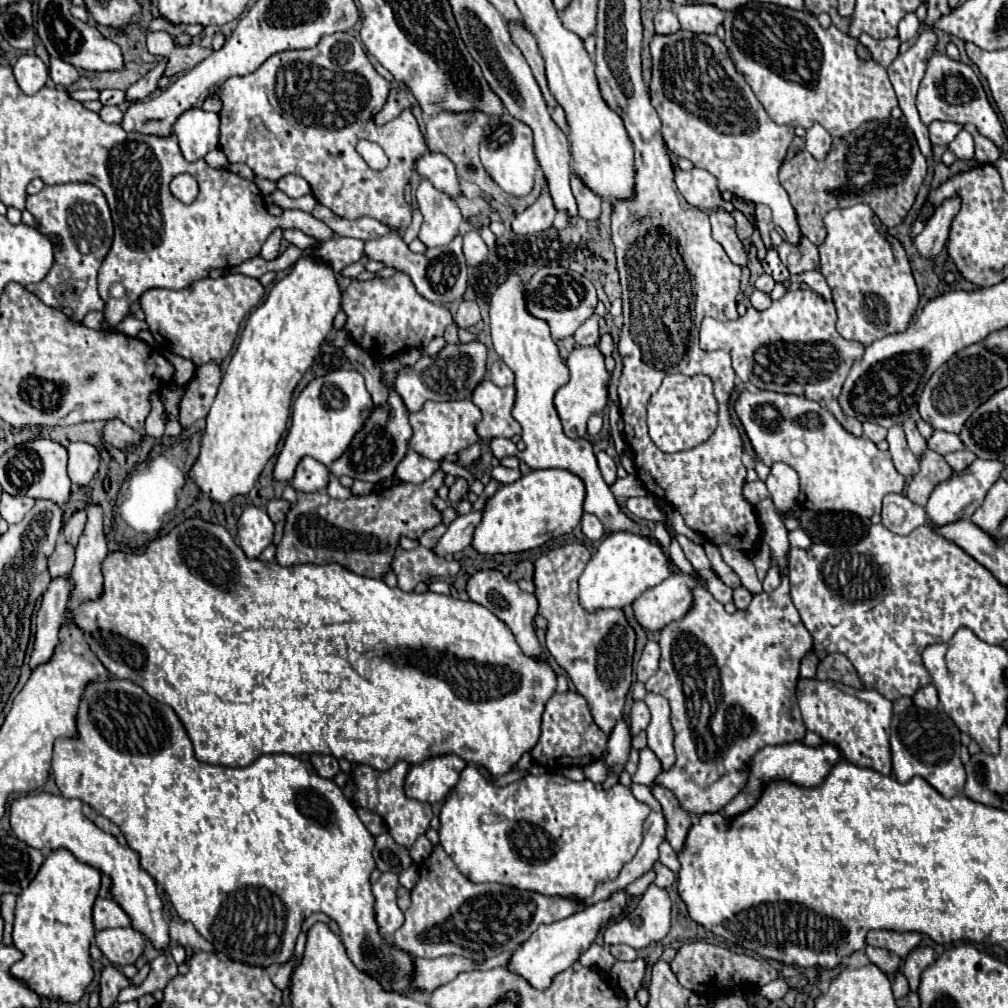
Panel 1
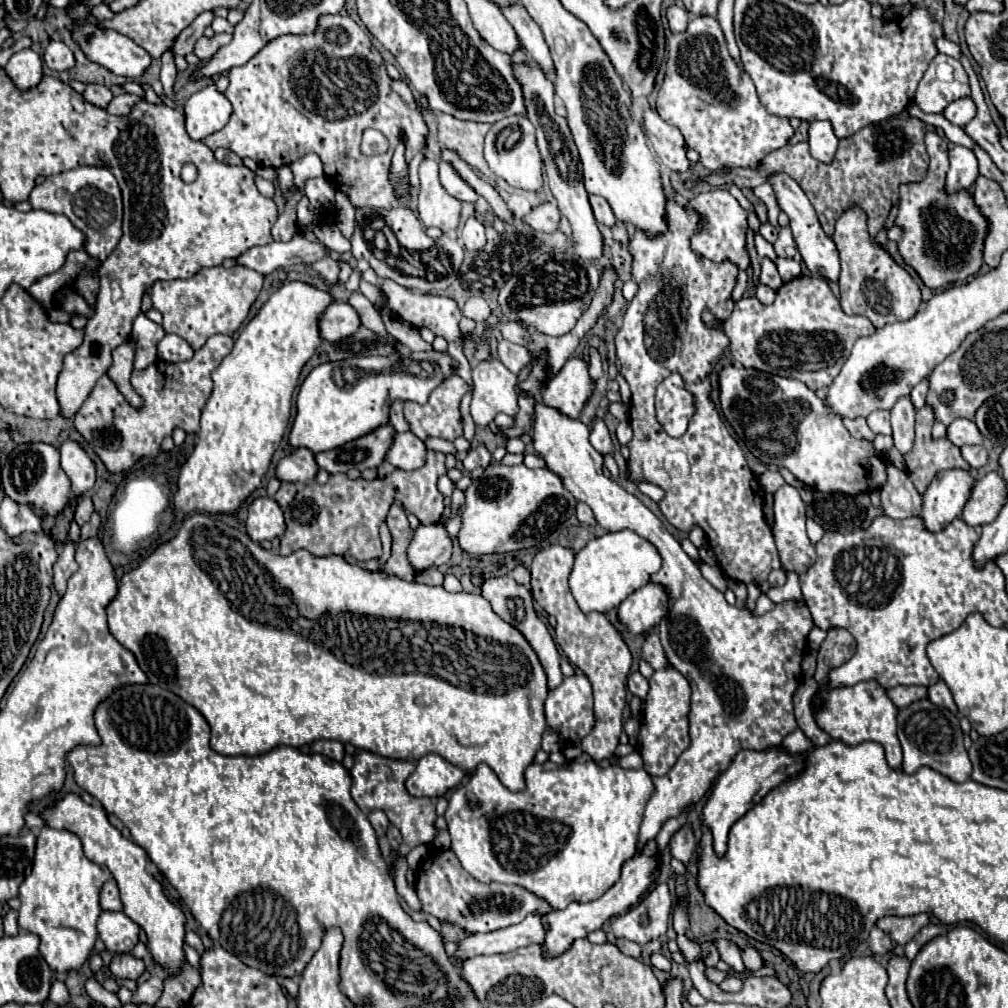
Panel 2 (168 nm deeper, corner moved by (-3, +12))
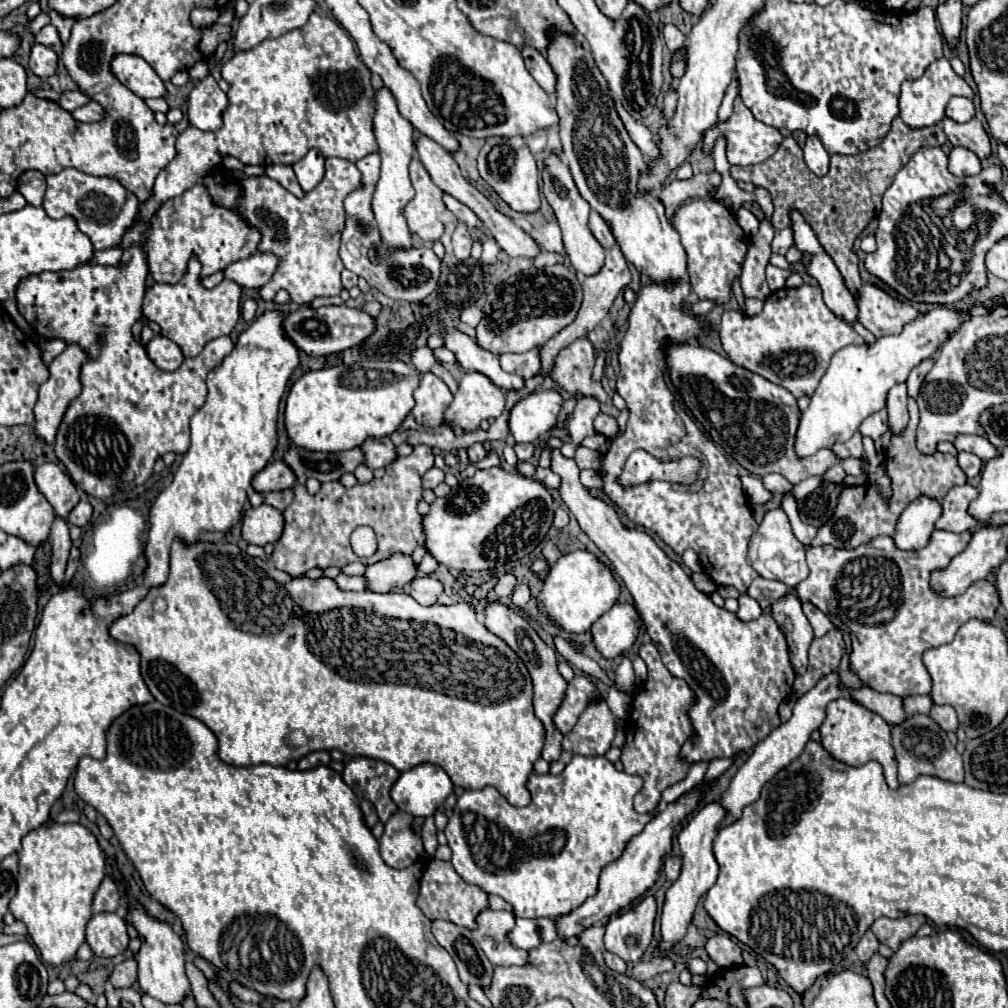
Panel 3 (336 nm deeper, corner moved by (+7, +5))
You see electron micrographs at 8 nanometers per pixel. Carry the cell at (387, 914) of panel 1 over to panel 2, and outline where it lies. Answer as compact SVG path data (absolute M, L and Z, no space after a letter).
M360 750L354 756L352 776L352 798L364 814L372 810L382 810L388 820L402 832L402 844L398 846L398 856L406 856L418 844L428 844L436 836L434 820L436 820L436 798L416 798L406 792L406 778L414 772L416 764L410 760L392 760L368 750Z

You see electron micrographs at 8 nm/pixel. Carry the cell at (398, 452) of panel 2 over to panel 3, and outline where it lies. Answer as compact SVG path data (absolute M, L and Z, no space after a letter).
M380 437L380 439L366 439L362 445L362 455L364 455L364 465L370 469L386 467L396 459L396 447L390 441L390 437Z

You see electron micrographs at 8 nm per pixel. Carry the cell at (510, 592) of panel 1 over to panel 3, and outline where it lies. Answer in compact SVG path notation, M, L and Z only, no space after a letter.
M492 603L486 607L486 617L484 617L484 625L488 631L492 631L494 635L498 635L504 643L508 643L508 647L524 661L524 665L528 667L528 673L532 677L532 683L534 683L534 713L536 717L544 723L546 727L546 743L544 743L544 751L542 751L542 757L548 761L548 763L554 763L560 759L560 753L562 753L562 747L560 747L560 741L562 741L562 735L560 731L556 731L554 723L552 723L552 715L558 711L560 703L564 701L564 691L568 687L566 679L558 673L558 661L556 661L556 653L554 649L550 649L540 637L538 633L528 625L528 621L520 615L516 615L510 607L502 605L502 603Z

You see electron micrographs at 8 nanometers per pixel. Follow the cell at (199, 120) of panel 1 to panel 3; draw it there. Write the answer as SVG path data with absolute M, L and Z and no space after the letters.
M215 55L207 60L210 73L206 79L198 81L188 97L188 119L190 125L198 127L200 131L216 131L222 127L222 113L228 107L228 97L212 76L216 65Z

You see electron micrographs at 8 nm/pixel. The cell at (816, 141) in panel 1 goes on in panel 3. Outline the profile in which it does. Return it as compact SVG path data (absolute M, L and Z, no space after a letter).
M808 137L806 145L804 145L804 161L808 165L808 169L818 175L824 177L828 173L828 165L830 165L830 155L826 153L826 149L822 147L818 137Z

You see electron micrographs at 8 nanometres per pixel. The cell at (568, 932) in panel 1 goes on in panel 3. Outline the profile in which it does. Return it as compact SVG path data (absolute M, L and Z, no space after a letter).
M704 781L704 785L700 789L692 789L686 795L682 795L680 799L676 799L674 803L668 803L668 807L664 811L658 811L656 817L652 817L646 823L646 827L642 829L640 835L636 835L628 841L620 859L616 859L604 867L604 871L600 875L600 883L598 883L598 893L592 895L592 899L586 899L572 913L556 919L556 929L562 937L580 935L590 925L600 923L604 917L618 913L618 909L622 909L622 907L628 907L632 901L636 901L644 891L648 891L656 883L658 873L662 869L662 859L672 849L672 833L674 833L676 825L698 807L698 803L702 801L702 789L706 789L706 787L708 787L708 783Z

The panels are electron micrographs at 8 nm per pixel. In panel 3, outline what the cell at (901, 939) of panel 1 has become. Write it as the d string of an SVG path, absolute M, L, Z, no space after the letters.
M906 915L900 919L880 917L872 923L872 931L880 943L886 943L892 951L900 947L902 941L916 935L916 931L926 923L924 915Z

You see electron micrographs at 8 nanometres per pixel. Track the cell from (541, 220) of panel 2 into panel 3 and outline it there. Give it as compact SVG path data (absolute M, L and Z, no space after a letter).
M556 221L546 223L546 225L538 227L538 229L534 229L530 235L532 235L532 239L534 239L544 251L552 251L552 253L566 255L564 245L562 245L562 233L560 233L560 227L558 227Z

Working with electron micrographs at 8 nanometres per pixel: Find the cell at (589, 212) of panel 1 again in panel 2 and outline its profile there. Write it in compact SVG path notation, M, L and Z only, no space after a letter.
M590 196L590 204L592 204L592 210L594 210L594 218L598 222L602 222L606 226L612 226L616 222L610 204L602 196Z

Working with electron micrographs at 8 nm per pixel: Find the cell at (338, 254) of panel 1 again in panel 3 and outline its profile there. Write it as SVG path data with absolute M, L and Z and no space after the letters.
M254 253L248 259L232 263L224 269L224 277L232 279L244 289L258 289L270 281L278 265L278 259L272 253Z

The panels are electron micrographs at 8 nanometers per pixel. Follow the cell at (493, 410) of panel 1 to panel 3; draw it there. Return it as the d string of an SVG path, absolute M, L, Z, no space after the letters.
M472 371L460 379L454 401L442 415L446 427L462 427L466 433L476 431L482 419L500 417L504 413L506 395L486 375Z

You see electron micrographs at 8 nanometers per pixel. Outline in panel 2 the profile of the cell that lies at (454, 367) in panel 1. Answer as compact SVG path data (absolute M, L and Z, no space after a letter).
M432 350L432 352L408 352L408 356L398 356L398 354L392 354L392 356L354 356L354 358L340 360L340 362L320 364L320 366L316 366L316 368L306 376L306 380L304 380L302 386L300 386L300 392L298 392L298 398L296 398L296 418L294 418L294 424L292 424L288 442L290 442L292 448L304 446L304 448L310 448L314 454L326 452L326 450L332 450L332 448L338 448L338 446L342 446L342 444L346 444L346 442L350 442L350 440L356 440L356 438L360 438L360 436L372 432L374 428L386 424L388 408L390 408L390 404L392 404L396 398L400 398L400 400L412 400L412 402L418 402L418 404L426 404L430 392L432 392L444 378L456 374L456 368L458 368L458 362L456 362L448 352L434 352L434 350Z

